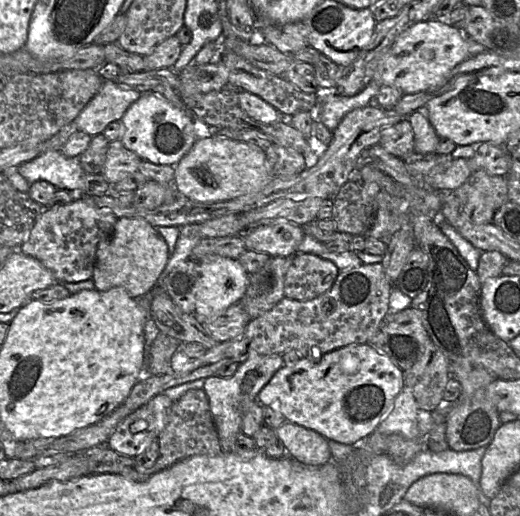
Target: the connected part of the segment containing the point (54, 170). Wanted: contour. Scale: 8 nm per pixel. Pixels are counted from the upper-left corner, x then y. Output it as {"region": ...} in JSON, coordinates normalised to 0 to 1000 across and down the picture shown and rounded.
{"region":[[[92,293],[35,324],[37,335],[62,357],[87,349],[110,366],[158,372],[162,337],[152,302],[127,304],[117,293]]]}

